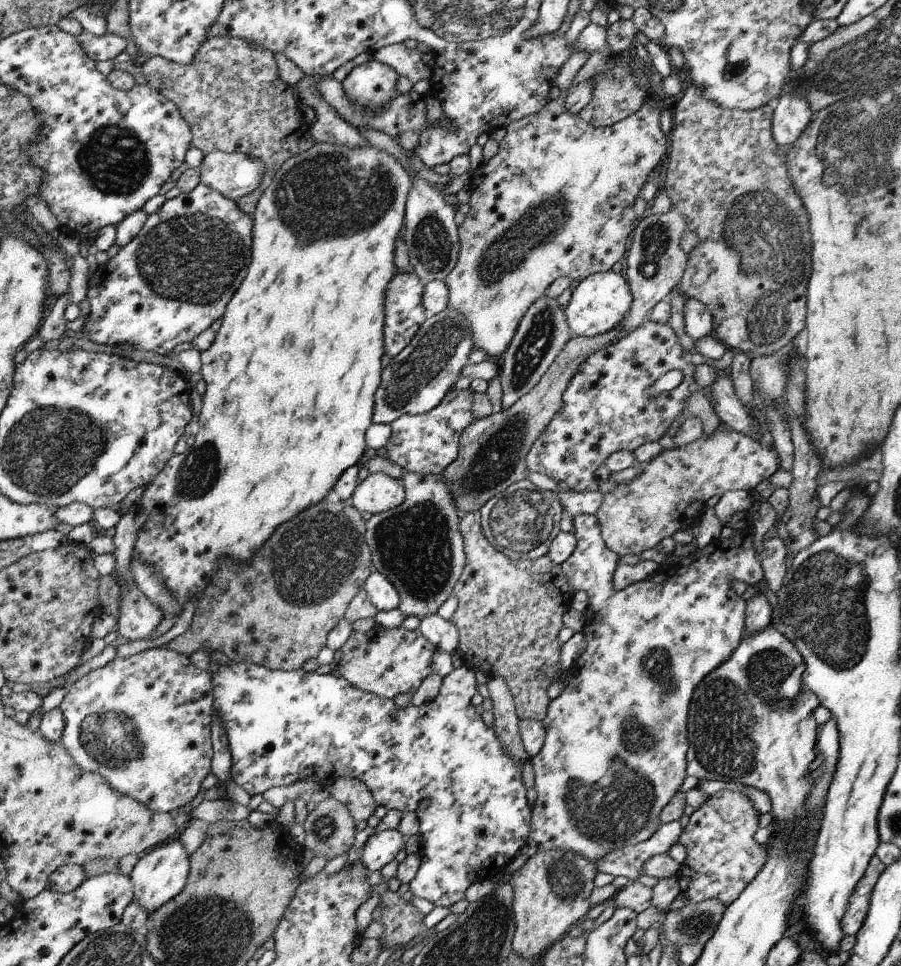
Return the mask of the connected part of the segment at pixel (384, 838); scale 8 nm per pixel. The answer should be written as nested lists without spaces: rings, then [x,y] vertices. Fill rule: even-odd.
[[[398,828],[374,832],[364,843],[361,864],[370,872],[384,868],[405,846],[403,835]]]

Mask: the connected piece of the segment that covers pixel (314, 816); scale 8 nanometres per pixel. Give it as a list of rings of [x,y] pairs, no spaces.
[[[332,796],[316,804],[303,827],[306,832],[303,848],[329,861],[346,854],[358,832],[349,810]]]

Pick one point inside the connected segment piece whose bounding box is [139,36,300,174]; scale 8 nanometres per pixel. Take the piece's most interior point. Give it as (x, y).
(231, 95)

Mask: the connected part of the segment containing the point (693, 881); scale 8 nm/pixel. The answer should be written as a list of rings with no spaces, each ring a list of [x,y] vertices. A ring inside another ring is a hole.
[[[728,789],[708,796],[707,800],[684,820],[684,828],[678,842],[686,848],[687,856],[676,874],[681,895],[691,902],[702,902],[708,898],[718,898],[726,906],[736,902],[742,891],[749,886],[765,866],[766,848],[754,840],[759,829],[760,813],[754,809],[751,801],[742,793]]]

